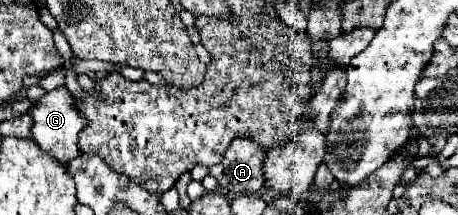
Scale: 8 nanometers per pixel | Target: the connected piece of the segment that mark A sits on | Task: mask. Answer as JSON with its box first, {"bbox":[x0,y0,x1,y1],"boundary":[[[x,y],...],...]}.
{"bbox":[211,137,265,195],"boundary":[[[237,137],[223,155],[219,165],[211,167],[211,175],[219,181],[219,189],[233,195],[251,195],[265,187],[263,177],[265,153],[251,139]]]}

